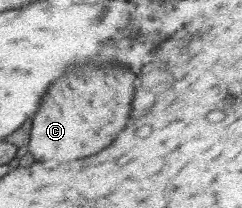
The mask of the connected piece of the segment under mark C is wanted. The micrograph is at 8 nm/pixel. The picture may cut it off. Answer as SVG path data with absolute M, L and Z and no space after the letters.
M85 66L79 68L65 78L57 80L45 92L41 110L33 118L31 138L29 138L29 152L37 162L73 162L85 158L89 154L97 154L113 144L131 112L131 102L135 96L135 76L127 68L121 66L107 66L103 70Z

